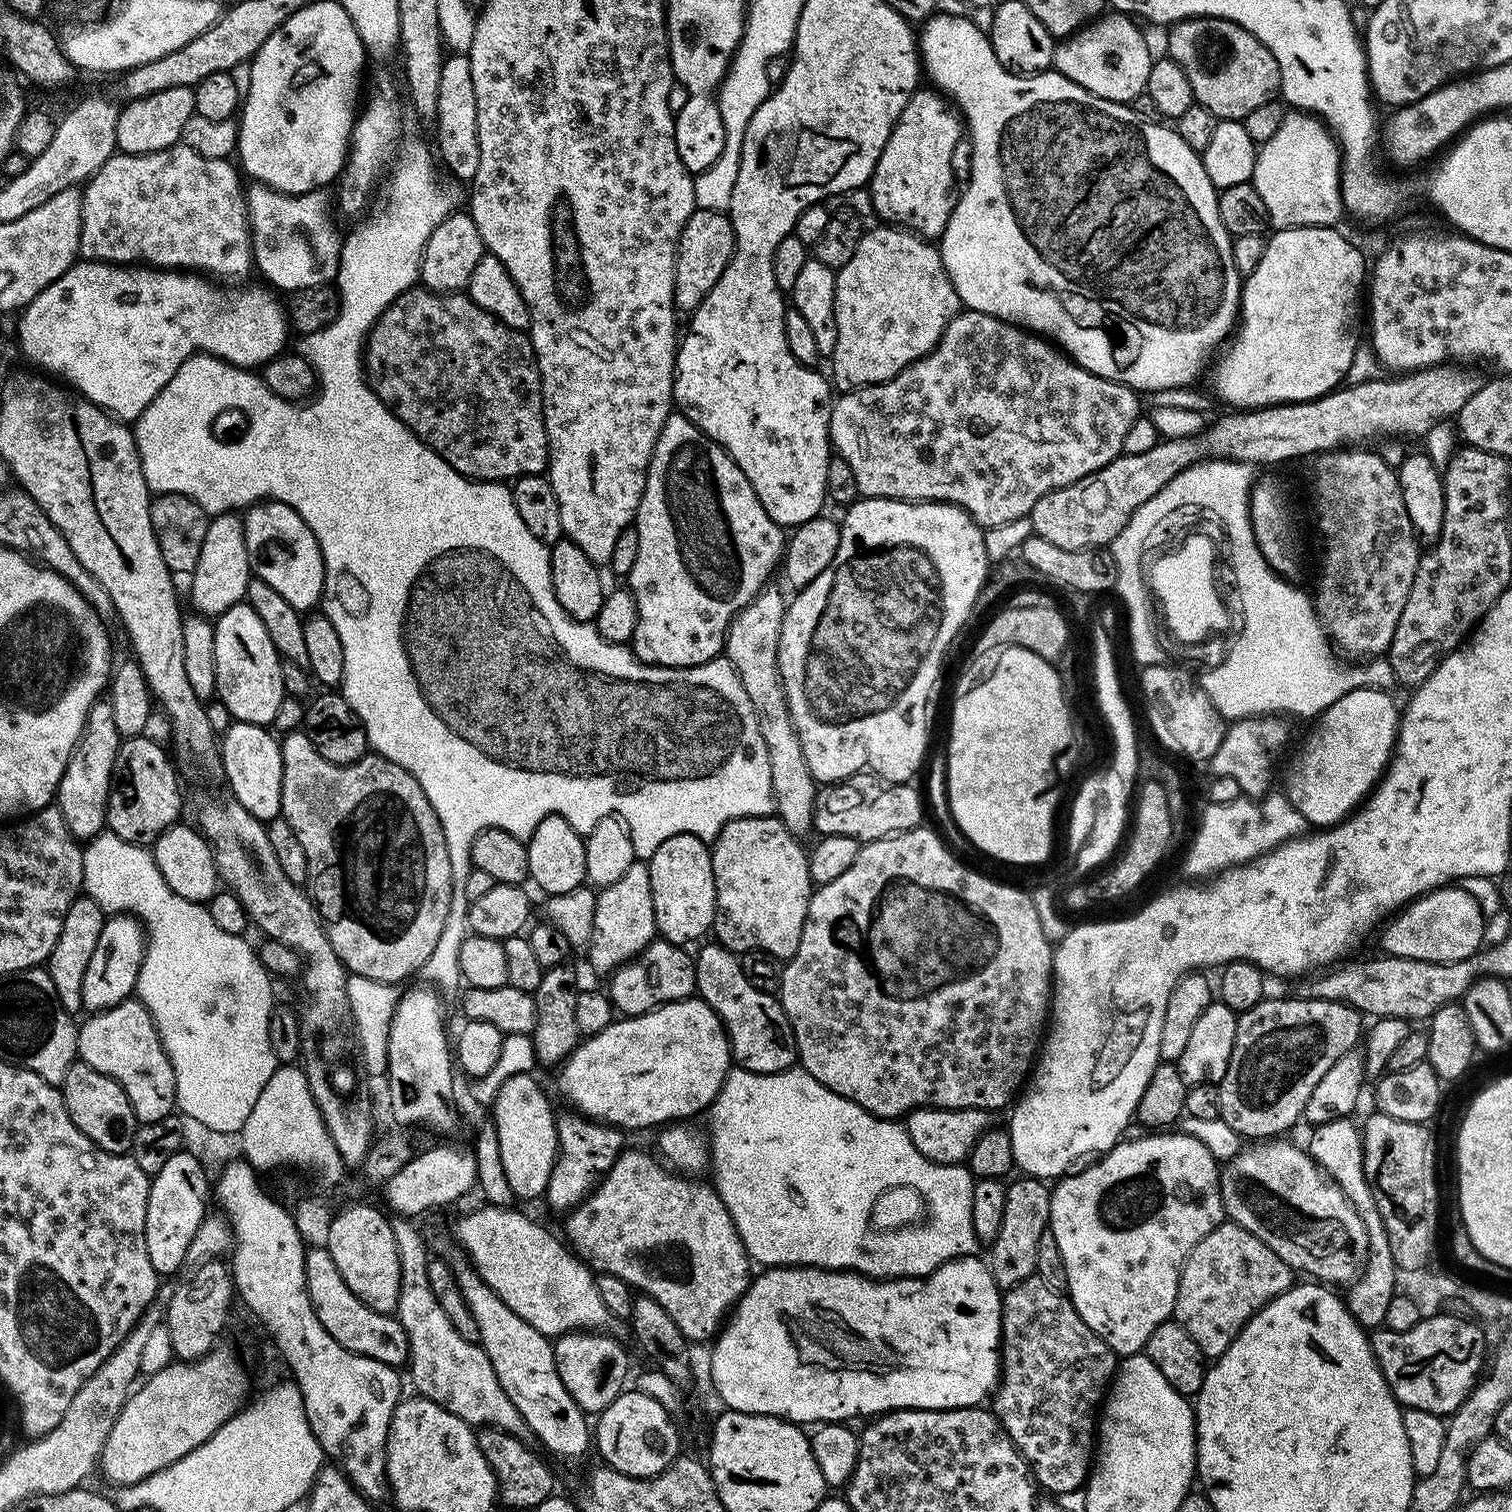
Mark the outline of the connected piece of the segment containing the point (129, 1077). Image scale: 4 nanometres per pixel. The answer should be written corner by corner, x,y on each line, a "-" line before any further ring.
129,998
105,1012
93,1012
76,1034
76,1051
83,1063
118,1082
126,1092
140,1124
158,1122
173,1115
176,1108
174,1070
160,1044
151,1014
139,999

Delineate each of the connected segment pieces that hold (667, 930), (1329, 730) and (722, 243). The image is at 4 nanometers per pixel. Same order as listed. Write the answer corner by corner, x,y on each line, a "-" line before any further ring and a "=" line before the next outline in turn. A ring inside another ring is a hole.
676,834
658,846
647,861
655,926
661,939
688,946
713,929
716,920
717,890
711,847
692,834
=
1356,688
1347,692
1320,713
1315,721
1316,729
1300,748
1300,753
1288,764
1288,777
1284,780
1283,795
1312,826
1335,826
1351,817
1368,799
1388,770
1396,750
1396,738
1400,735
1401,709
1392,701
1391,691
1382,688
=
697,208
690,214
676,251
676,307
681,313
695,312
704,301
714,282
722,278
722,270
726,270
735,245
734,226
727,212

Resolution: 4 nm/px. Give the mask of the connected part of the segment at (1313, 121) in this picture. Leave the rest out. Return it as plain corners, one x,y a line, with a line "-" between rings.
1299,110
1287,113
1270,142
1259,145
1250,183
1262,194
1273,229
1305,224
1332,226
1342,216
1340,170
1342,153
1323,120

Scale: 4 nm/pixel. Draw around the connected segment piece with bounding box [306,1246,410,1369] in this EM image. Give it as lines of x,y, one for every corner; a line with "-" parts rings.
309,1247
306,1252
306,1278
310,1302
314,1306
314,1314
318,1314
318,1322
326,1326
326,1334
338,1342
346,1350
359,1356
374,1358
374,1362
389,1364
399,1369
408,1364
410,1342
406,1338
406,1330
402,1330
400,1321
395,1315
386,1312
375,1312
362,1302
346,1286
342,1274
338,1274
338,1266
334,1266
334,1258
330,1258
327,1247

